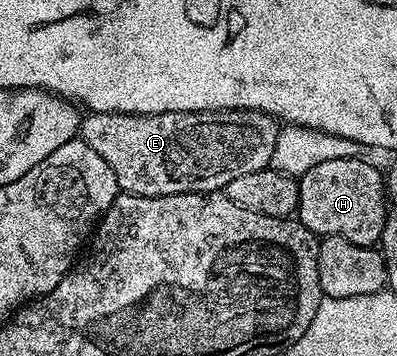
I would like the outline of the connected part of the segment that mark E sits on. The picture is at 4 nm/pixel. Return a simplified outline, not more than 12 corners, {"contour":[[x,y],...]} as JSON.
{"contour":[[249,108],[88,112],[78,136],[121,193],[218,192],[269,167]]}

